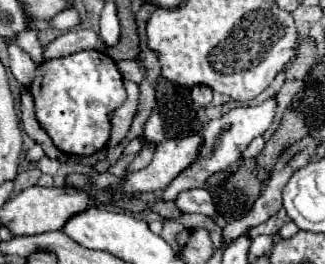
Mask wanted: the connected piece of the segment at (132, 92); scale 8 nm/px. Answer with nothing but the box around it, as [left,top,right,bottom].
[107,80,139,148]

